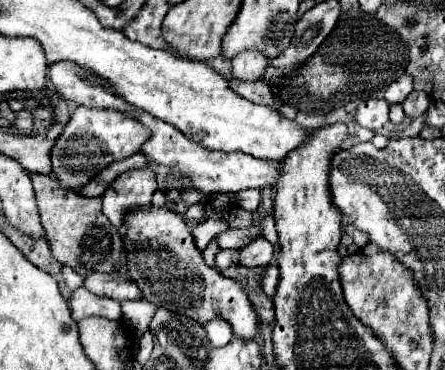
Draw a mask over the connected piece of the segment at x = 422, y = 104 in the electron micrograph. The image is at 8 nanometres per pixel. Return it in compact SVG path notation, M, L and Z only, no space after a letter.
M411 91L411 95L407 95L407 99L403 101L403 109L407 117L419 117L427 111L429 105L429 97L423 95L423 91Z

